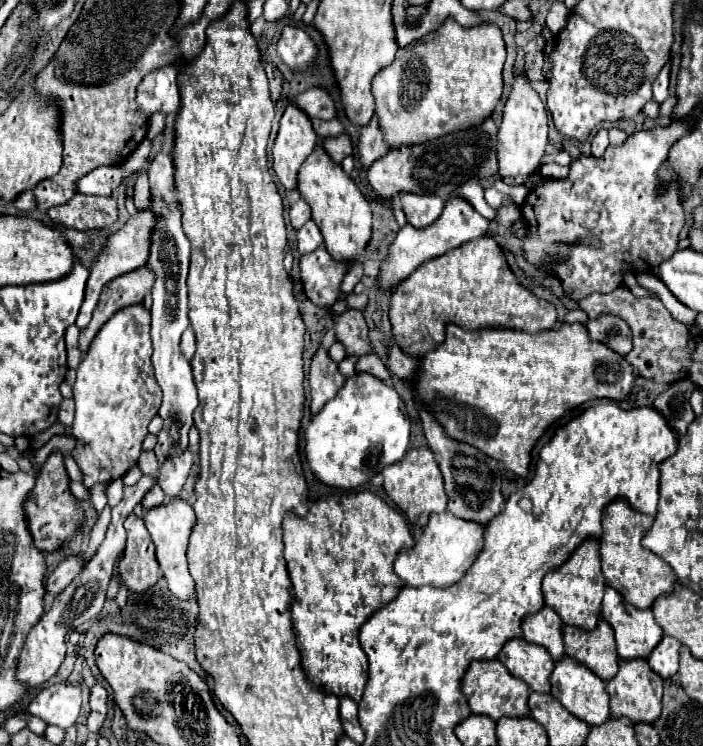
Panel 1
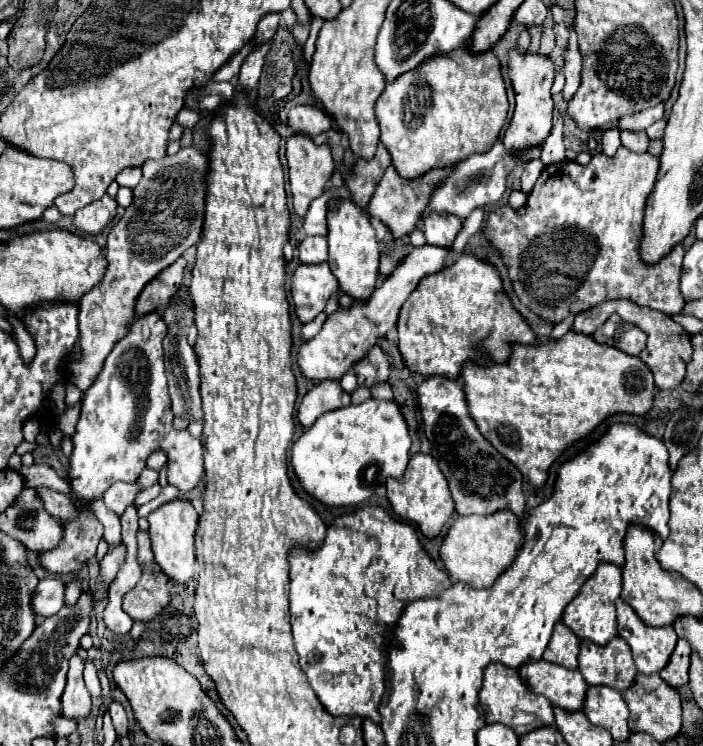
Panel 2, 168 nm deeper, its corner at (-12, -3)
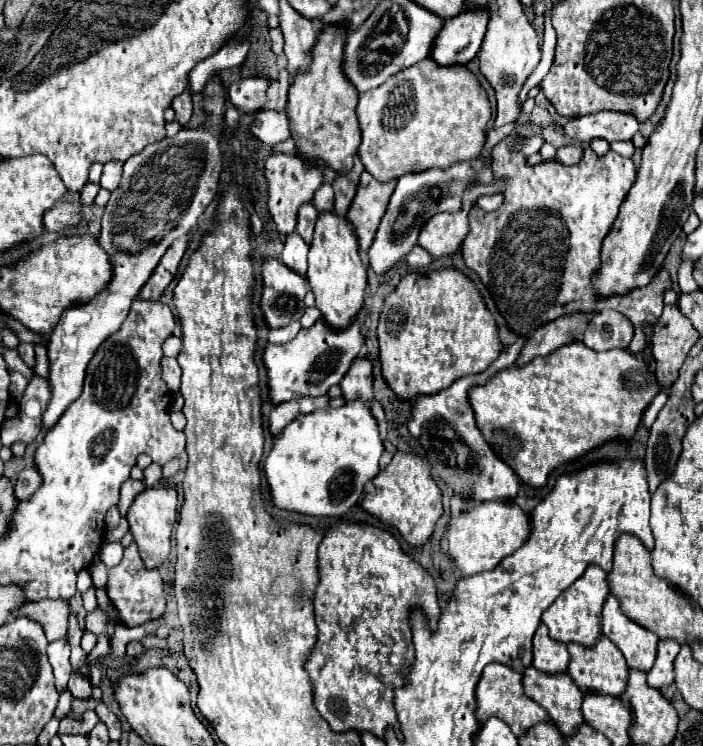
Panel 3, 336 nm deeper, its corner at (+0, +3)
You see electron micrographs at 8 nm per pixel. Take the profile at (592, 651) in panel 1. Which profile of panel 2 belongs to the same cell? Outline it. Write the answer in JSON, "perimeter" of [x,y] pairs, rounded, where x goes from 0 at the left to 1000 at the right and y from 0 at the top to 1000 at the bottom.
{"perimeter":[[[873,854],[859,867],[842,859],[828,859],[822,889],[822,897],[836,918],[862,918],[879,929],[899,921],[908,902],[896,867],[882,854]]]}

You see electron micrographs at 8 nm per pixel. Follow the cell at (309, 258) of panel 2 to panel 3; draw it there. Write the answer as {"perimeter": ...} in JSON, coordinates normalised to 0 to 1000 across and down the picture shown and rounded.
{"perimeter":[[[413,312],[404,326],[404,336],[398,347],[418,363],[435,366],[435,345],[438,345],[438,328],[424,312]]]}

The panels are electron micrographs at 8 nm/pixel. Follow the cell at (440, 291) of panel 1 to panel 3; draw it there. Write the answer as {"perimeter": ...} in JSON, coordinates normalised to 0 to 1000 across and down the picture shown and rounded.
{"perimeter":[[[649,358],[606,369],[580,366],[546,403],[538,457],[543,503],[572,535],[620,527],[654,505],[680,503],[717,468],[708,436],[677,379]]]}

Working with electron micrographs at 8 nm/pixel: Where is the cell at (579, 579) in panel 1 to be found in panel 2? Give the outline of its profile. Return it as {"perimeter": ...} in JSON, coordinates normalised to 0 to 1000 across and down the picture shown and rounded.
{"perimeter":[[[853,755],[845,765],[842,776],[836,776],[825,795],[805,811],[799,822],[799,835],[814,843],[822,857],[836,857],[848,865],[862,865],[868,857],[876,854],[876,816],[873,808],[885,792],[885,763],[871,755]]]}

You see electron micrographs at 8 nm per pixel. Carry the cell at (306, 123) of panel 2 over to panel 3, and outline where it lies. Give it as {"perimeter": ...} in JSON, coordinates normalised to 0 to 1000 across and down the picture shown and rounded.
{"perimeter":[[[376,146],[364,154],[356,176],[361,184],[367,184],[378,194],[395,194],[407,186],[413,186],[413,162],[407,149],[390,149],[390,146]]]}

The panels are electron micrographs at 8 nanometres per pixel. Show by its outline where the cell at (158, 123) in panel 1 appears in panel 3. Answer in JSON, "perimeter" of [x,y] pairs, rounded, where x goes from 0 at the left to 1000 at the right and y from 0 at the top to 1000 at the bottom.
{"perimeter":[[[265,119],[262,125],[256,125],[248,135],[245,135],[245,146],[250,149],[250,162],[265,170],[265,165],[273,157],[273,125],[270,119]]]}

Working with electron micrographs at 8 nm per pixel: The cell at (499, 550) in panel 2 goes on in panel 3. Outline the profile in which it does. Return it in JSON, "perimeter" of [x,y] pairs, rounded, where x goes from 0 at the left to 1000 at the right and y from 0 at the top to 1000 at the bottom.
{"perimeter":[[[688,672],[649,693],[640,693],[634,709],[637,747],[660,773],[669,773],[703,763],[717,747],[728,744],[751,723],[751,714],[751,690],[731,672]]]}

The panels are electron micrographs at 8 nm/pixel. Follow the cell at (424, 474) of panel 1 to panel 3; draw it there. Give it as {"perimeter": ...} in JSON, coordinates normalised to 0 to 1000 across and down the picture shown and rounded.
{"perimeter":[[[563,607],[549,629],[532,639],[532,658],[518,666],[515,680],[543,701],[563,706],[583,731],[603,731],[629,690],[629,658],[612,637],[612,626],[586,607]]]}

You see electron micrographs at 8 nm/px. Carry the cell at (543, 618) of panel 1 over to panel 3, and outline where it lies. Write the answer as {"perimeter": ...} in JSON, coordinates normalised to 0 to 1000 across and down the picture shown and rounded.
{"perimeter":[[[768,835],[760,851],[760,886],[757,891],[774,902],[797,902],[808,894],[805,865],[780,851],[780,840]]]}

